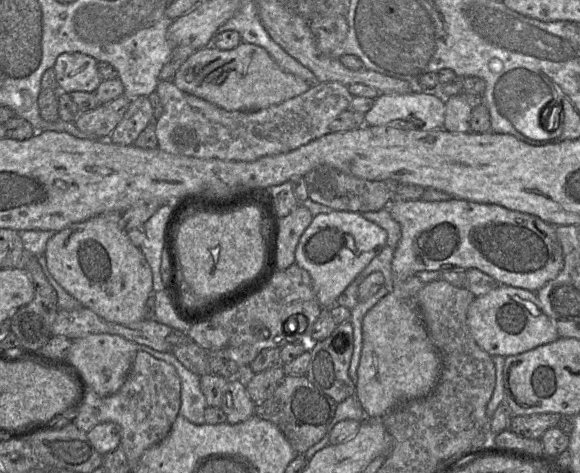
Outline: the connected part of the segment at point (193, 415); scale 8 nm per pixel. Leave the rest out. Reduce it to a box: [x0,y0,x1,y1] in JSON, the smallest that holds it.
[138,344,207,425]

